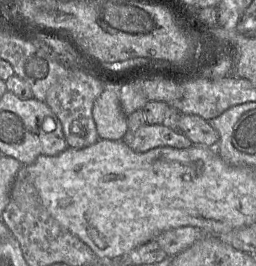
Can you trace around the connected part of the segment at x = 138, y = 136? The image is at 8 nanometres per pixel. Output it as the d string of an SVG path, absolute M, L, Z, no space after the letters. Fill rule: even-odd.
M144 124L135 131L128 130L122 140L137 153L144 153L158 147L186 149L193 145L180 131L163 124Z

